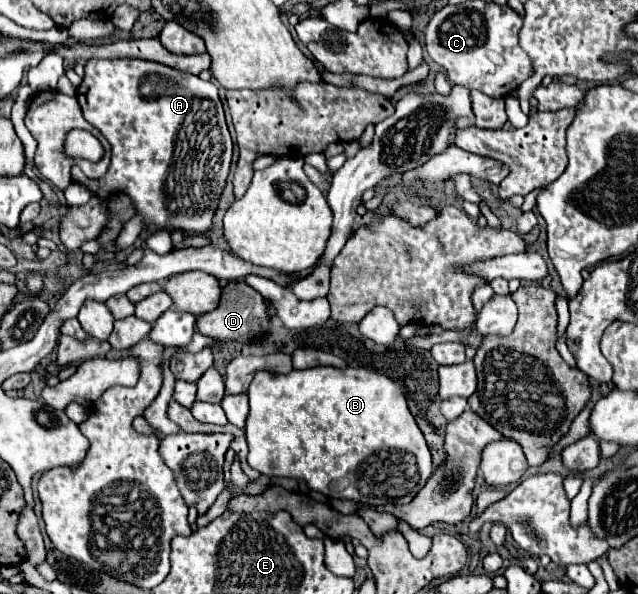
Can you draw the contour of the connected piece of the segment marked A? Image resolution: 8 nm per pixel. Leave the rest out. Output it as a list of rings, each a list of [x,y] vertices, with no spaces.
[[[89,58],[85,64],[85,76],[81,86],[77,88],[77,100],[79,106],[83,110],[83,118],[97,128],[107,142],[111,144],[111,164],[105,176],[91,180],[91,178],[73,178],[75,182],[91,188],[95,192],[95,196],[99,198],[109,198],[113,190],[125,192],[129,194],[129,198],[135,202],[137,206],[137,214],[141,214],[147,222],[147,226],[159,226],[159,228],[169,228],[169,230],[183,230],[185,234],[205,234],[211,228],[211,218],[217,210],[217,202],[219,196],[225,188],[225,178],[229,172],[229,162],[231,162],[231,152],[233,152],[233,142],[225,124],[225,116],[223,116],[223,106],[219,100],[219,92],[217,86],[213,82],[203,82],[199,76],[193,76],[189,72],[179,72],[175,68],[169,68],[165,64],[157,64],[157,62],[149,62],[149,60],[139,60],[139,58]]]

